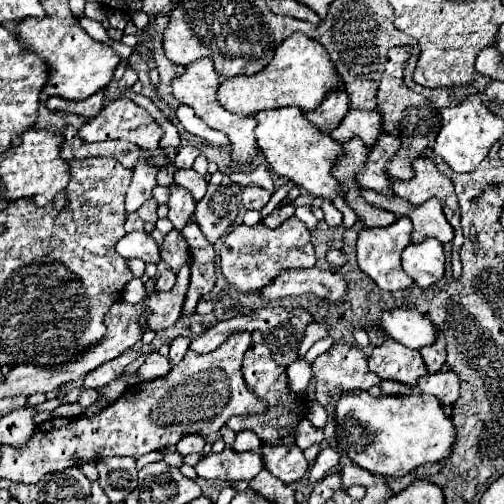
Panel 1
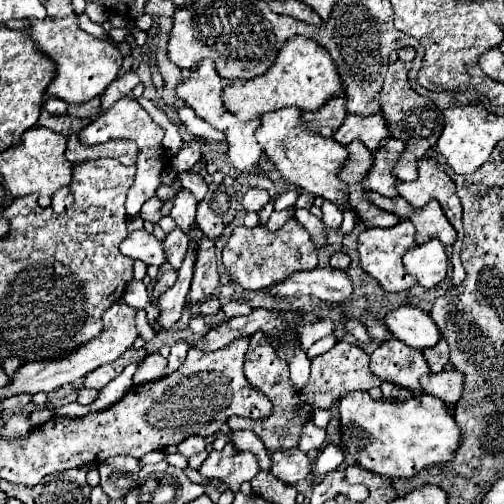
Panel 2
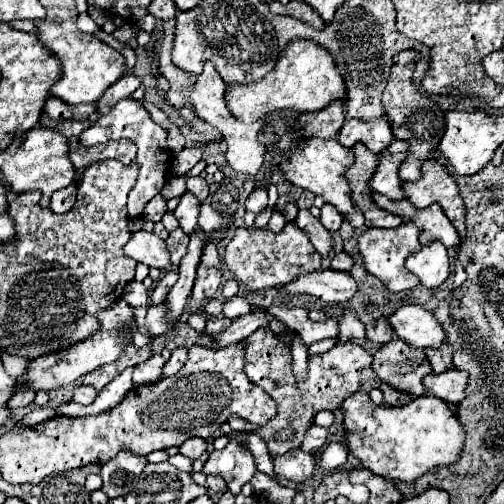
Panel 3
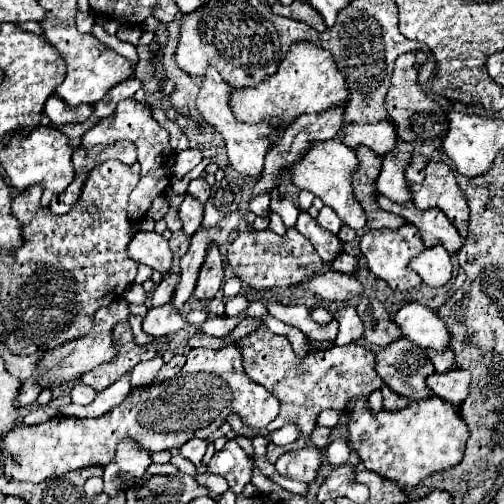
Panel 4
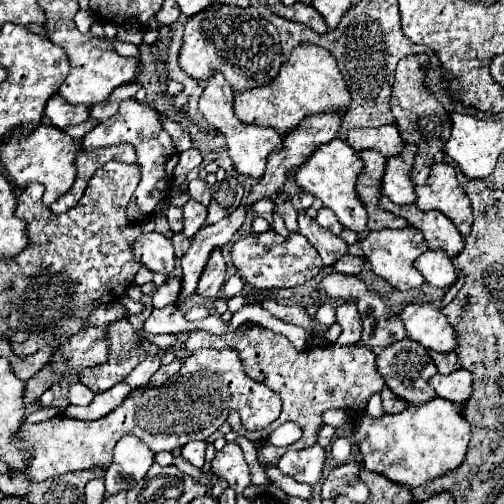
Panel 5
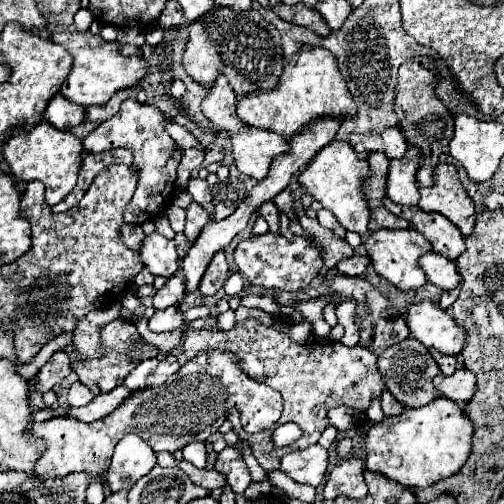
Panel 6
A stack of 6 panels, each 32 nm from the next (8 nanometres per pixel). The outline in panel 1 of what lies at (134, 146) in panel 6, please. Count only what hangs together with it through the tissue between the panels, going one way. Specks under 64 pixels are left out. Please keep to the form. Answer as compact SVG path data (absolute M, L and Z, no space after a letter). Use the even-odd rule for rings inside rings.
M118 98L112 100L112 104L104 106L102 112L94 118L90 118L86 124L80 126L78 130L80 138L86 142L102 142L102 140L128 140L140 148L148 148L148 150L156 150L158 142L164 134L162 126L144 110L140 108L136 102L128 100L128 98ZM143 158L134 167L132 181L126 192L126 212L136 212L152 194L152 188L156 186L158 167Z

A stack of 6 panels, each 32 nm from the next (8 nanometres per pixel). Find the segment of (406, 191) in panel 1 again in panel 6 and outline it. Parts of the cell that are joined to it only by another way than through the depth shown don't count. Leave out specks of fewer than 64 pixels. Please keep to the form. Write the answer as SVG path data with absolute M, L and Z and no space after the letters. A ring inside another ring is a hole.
M438 164L434 168L434 184L430 188L420 188L418 208L424 212L440 212L456 224L464 236L472 234L474 204L462 188L452 164Z

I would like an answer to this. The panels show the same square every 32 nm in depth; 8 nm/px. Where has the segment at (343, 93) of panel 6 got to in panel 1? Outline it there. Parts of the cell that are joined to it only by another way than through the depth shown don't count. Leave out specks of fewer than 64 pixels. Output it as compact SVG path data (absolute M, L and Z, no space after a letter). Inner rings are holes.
M294 32L282 44L278 44L270 64L264 70L256 72L256 76L226 78L218 88L218 100L226 110L242 116L250 116L258 110L270 110L282 106L296 106L302 112L308 112L318 108L324 96L332 88L336 88L338 82L340 78L326 48L316 40L300 32Z

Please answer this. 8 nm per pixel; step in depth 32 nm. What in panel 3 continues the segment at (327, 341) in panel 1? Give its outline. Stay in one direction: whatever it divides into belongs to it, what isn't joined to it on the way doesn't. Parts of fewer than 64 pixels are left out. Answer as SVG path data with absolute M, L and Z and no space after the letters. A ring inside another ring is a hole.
M324 338L324 340L318 340L318 342L314 342L314 344L308 348L308 354L310 354L310 356L324 354L324 352L328 352L336 342L338 342L336 338Z

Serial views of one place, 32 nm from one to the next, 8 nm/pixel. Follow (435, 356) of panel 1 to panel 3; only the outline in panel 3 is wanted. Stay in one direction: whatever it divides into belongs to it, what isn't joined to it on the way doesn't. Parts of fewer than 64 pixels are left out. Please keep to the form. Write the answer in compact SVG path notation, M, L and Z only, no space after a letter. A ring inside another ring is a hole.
M446 342L440 348L428 348L424 352L426 352L426 358L428 358L430 366L432 366L432 372L440 374L446 368L450 368L450 364L452 364L452 348Z

